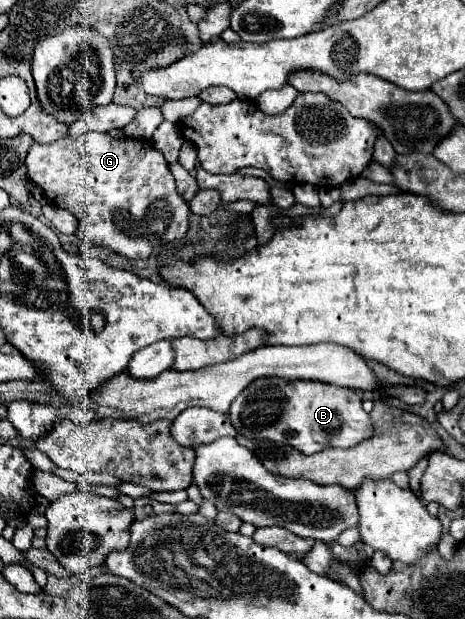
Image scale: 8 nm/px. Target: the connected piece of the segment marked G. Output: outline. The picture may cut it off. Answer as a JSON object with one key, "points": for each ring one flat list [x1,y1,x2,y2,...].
{"points":[[85,133,81,137,65,137,53,145,33,143,27,155,27,169,33,183,37,183,45,195,61,209,69,211,77,221,77,235,85,243,105,245,129,259,147,259,153,253,153,245,165,245,179,241,189,227,189,207,175,189,169,163,163,153,145,139,113,139,107,133]]}

